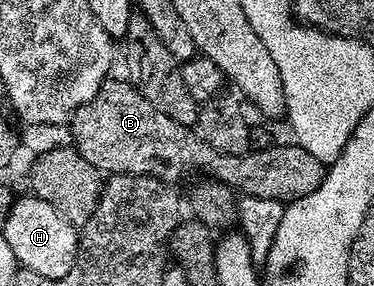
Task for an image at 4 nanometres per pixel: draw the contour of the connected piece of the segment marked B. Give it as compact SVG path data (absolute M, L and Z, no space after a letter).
M107 79L96 96L76 110L68 122L78 153L103 174L131 173L178 183L181 177L198 173L194 175L205 175L247 197L276 199L283 203L312 195L328 174L325 162L316 159L316 155L308 155L297 143L274 145L259 153L247 151L228 155L216 151L192 131L191 126L168 119L168 115L148 103L129 80L114 80Z

